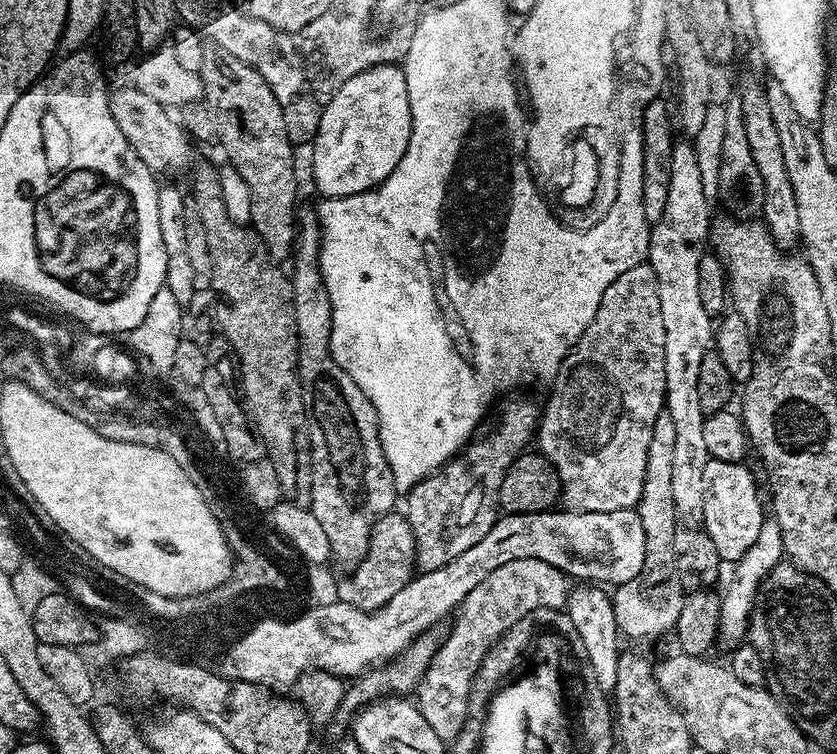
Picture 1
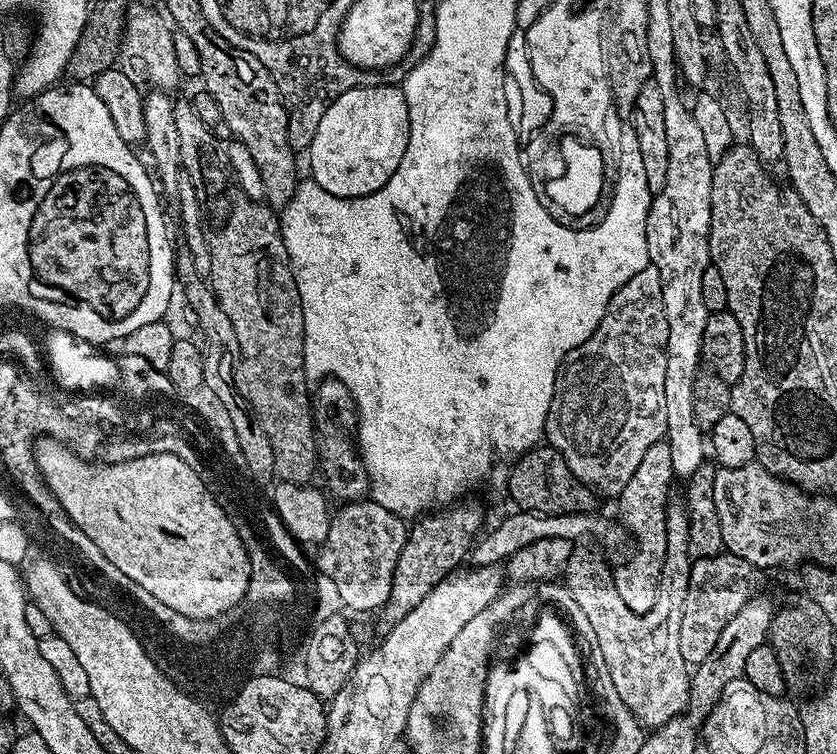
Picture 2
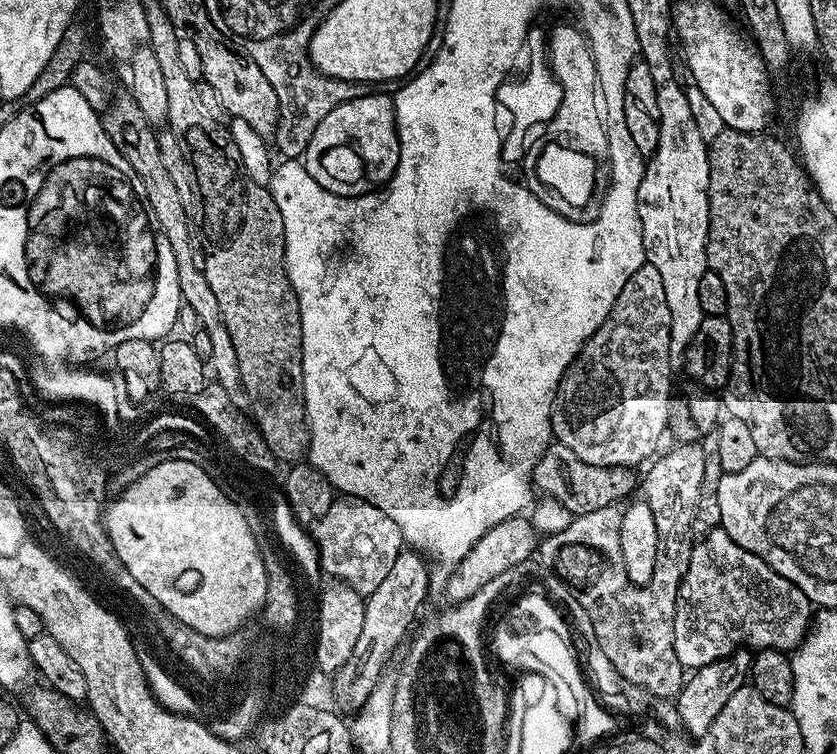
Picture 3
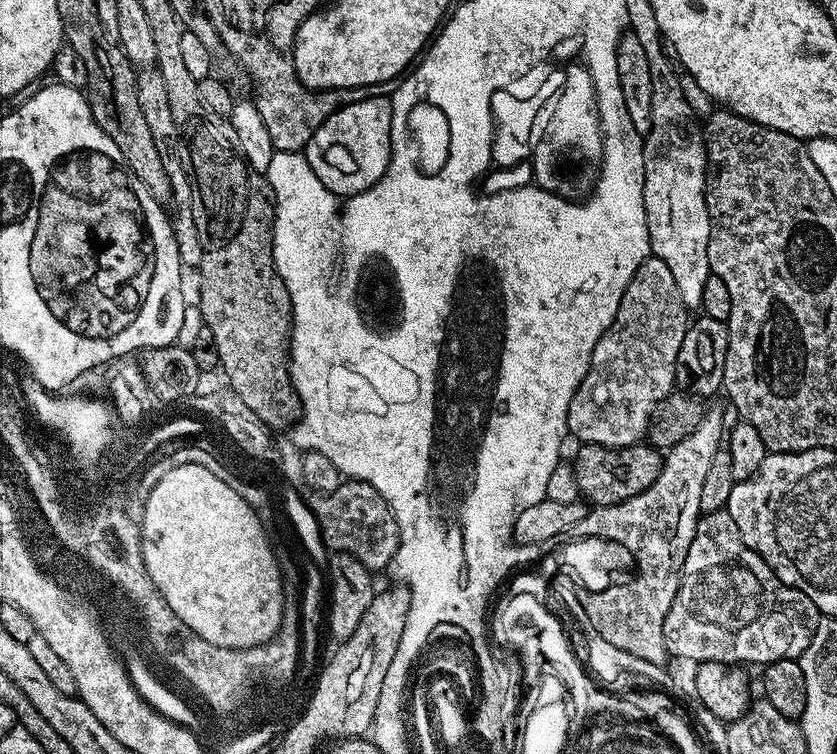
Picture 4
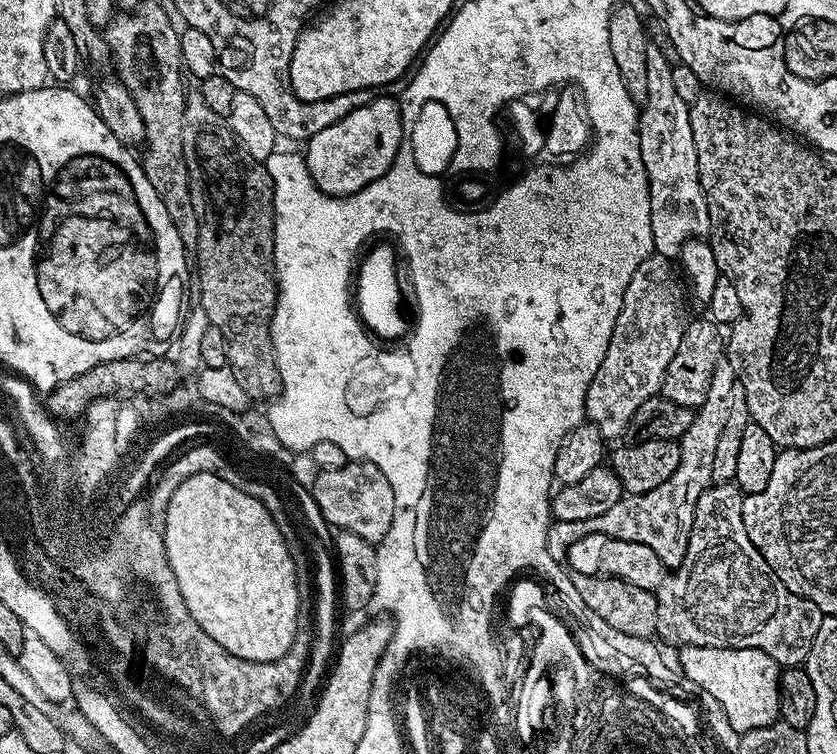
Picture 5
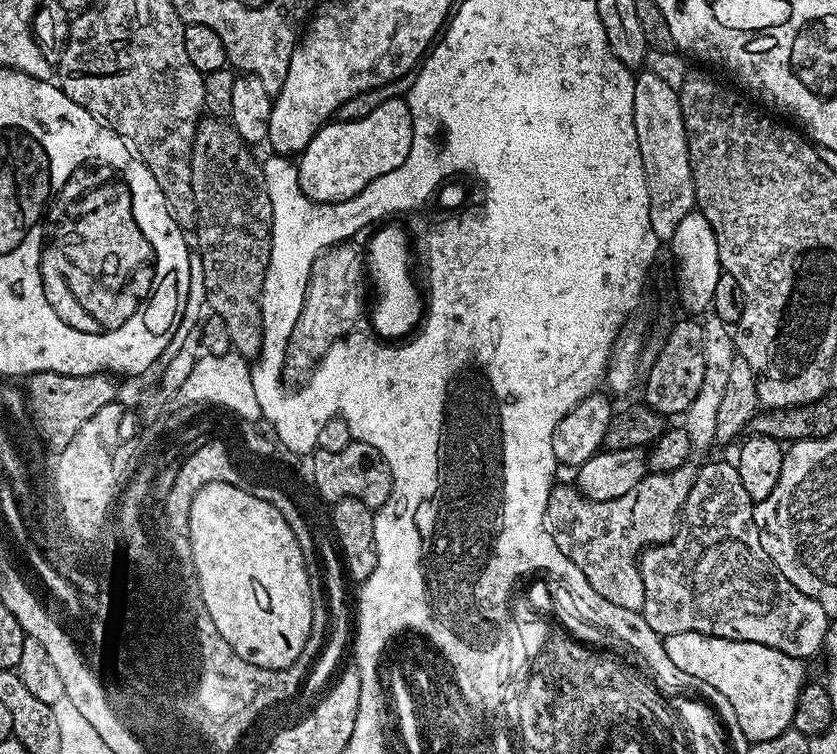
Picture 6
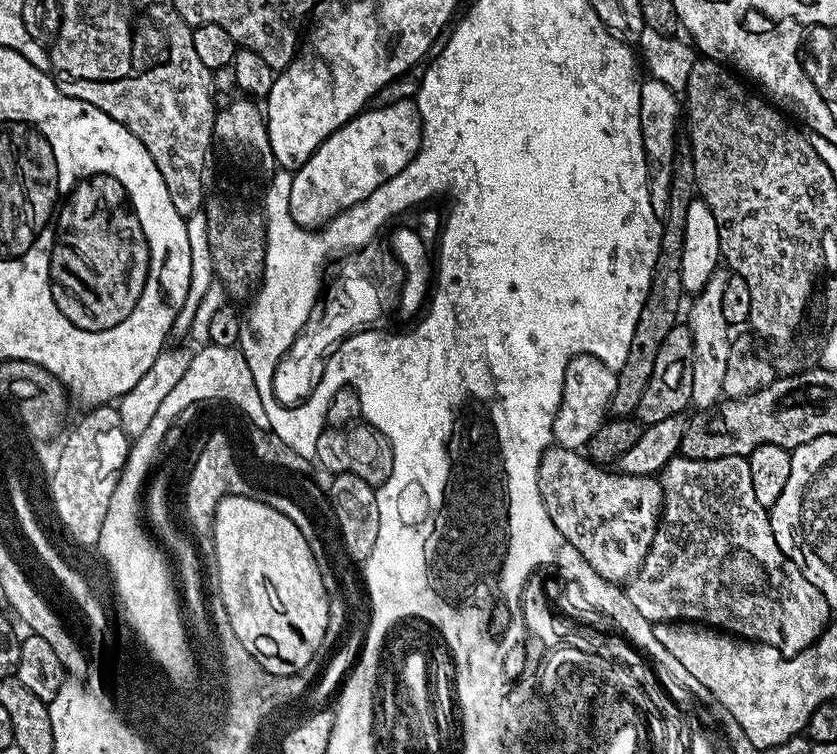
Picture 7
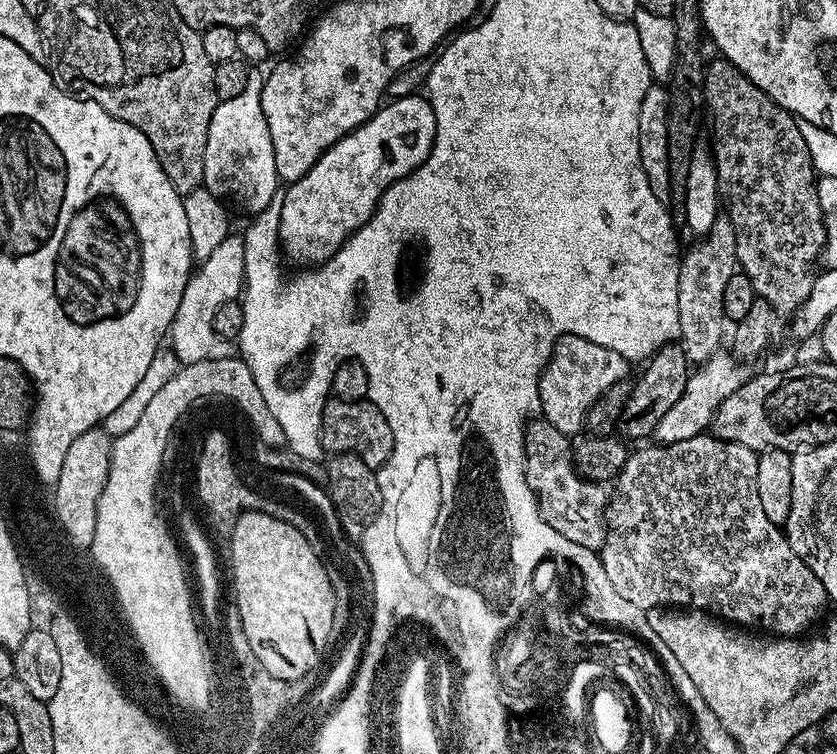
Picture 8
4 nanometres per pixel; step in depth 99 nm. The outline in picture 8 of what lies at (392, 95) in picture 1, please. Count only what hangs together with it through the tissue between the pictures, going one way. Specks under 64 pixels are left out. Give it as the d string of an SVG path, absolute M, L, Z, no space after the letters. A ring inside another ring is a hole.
M423 95L398 96L377 108L367 122L334 142L302 178L283 189L280 200L283 255L300 264L296 266L319 266L329 260L371 219L385 190L422 166L435 141L434 110Z

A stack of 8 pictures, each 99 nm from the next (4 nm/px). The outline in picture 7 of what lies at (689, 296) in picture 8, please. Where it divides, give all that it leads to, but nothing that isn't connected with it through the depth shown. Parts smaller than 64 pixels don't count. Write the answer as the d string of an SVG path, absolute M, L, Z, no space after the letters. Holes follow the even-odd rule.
M717 270L702 286L702 290L691 297L692 305L687 305L686 323L694 338L694 386L692 387L691 407L696 410L711 410L724 396L722 378L726 378L726 362L730 358L733 337L728 336L730 325L722 314L722 294L726 290L729 273Z

